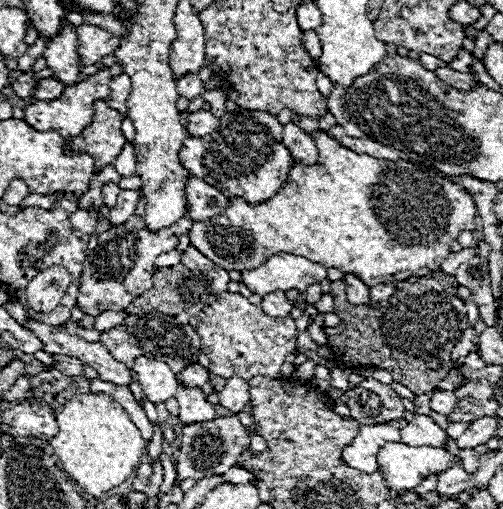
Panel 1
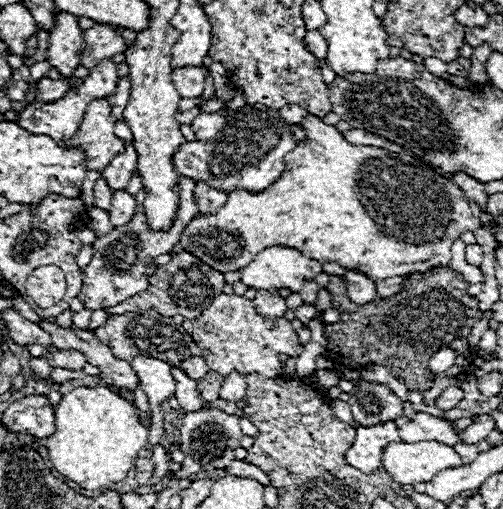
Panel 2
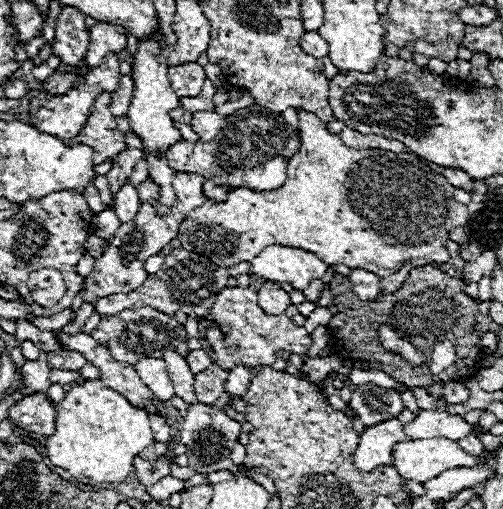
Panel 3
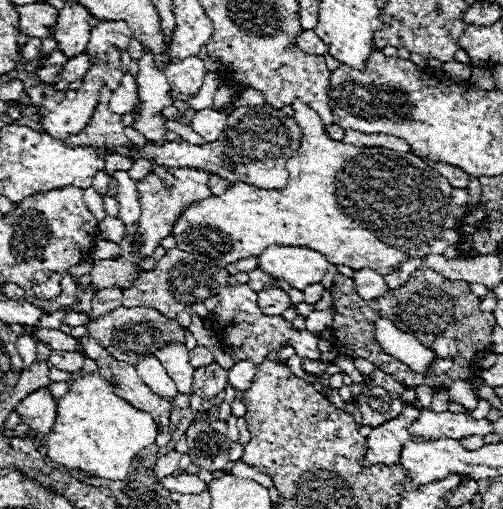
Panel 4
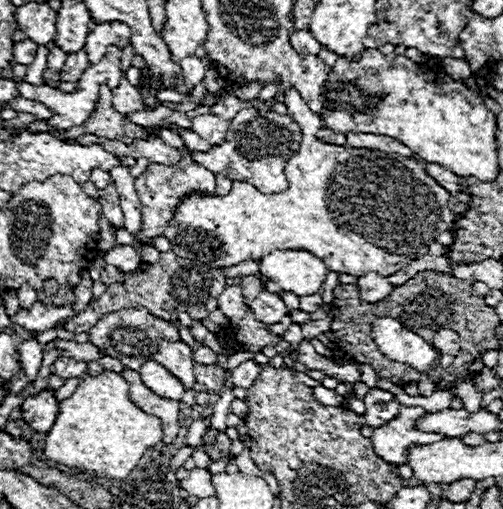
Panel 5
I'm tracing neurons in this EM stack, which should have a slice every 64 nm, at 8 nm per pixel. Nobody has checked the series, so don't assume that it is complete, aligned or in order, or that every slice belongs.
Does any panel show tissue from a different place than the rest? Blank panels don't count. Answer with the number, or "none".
none

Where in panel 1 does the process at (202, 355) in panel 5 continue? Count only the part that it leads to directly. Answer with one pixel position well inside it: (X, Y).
(193, 377)

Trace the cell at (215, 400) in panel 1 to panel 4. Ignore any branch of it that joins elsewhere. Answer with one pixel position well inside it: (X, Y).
(210, 381)

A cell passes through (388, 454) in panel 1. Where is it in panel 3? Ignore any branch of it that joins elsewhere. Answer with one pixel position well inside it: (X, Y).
(420, 460)

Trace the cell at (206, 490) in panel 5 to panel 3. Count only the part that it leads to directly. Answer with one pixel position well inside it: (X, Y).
(167, 485)

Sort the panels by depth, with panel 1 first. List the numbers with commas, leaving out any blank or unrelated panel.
1, 2, 3, 4, 5

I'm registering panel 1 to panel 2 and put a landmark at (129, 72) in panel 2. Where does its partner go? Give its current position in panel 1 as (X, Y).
(128, 69)

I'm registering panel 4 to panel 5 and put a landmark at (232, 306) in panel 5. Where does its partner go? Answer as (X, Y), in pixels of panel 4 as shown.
(236, 301)

